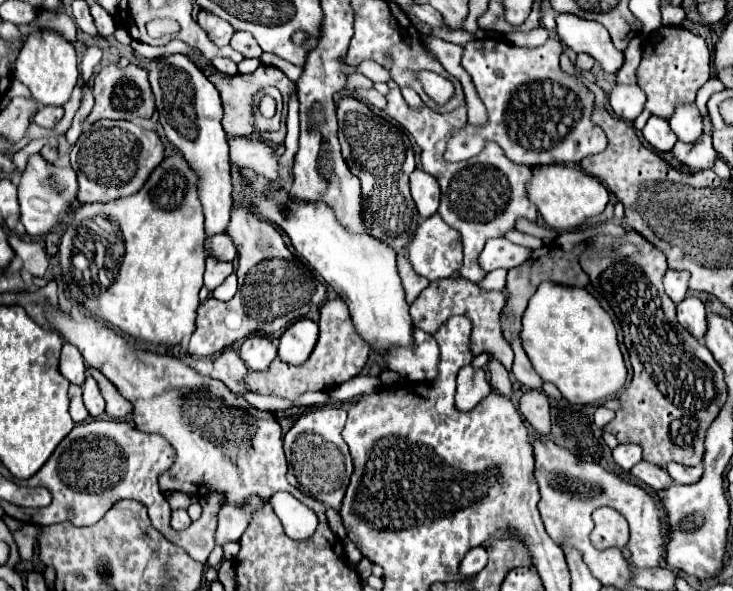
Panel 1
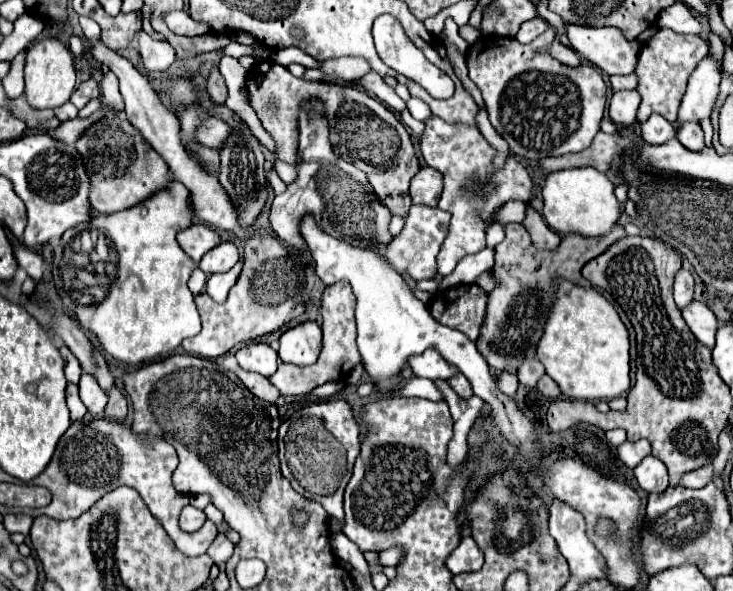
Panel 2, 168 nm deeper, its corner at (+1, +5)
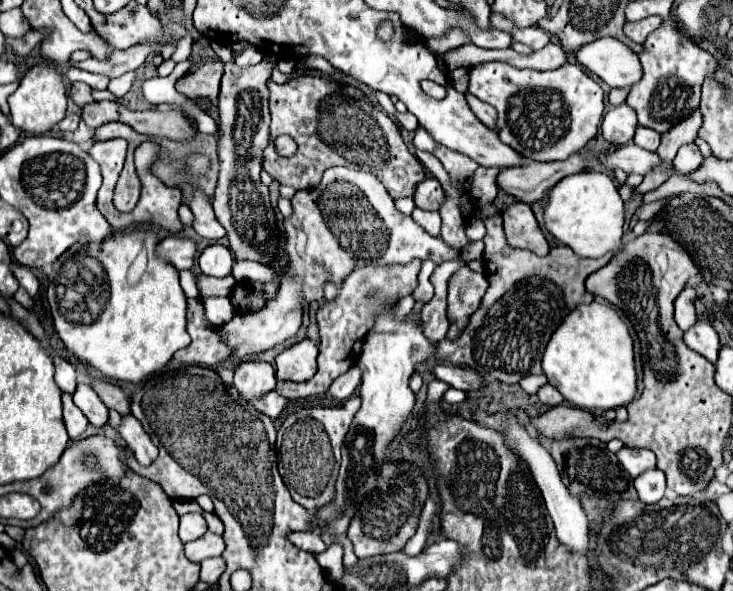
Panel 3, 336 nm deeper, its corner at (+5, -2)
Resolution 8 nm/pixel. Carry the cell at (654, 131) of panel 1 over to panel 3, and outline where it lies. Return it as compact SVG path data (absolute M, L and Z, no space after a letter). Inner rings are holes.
M641 126L637 128L635 138L633 138L633 142L635 142L639 148L645 148L645 150L649 150L649 152L655 152L655 150L657 150L659 140L661 140L661 134L659 134L659 132L655 132L655 130L651 130L651 128L641 128Z

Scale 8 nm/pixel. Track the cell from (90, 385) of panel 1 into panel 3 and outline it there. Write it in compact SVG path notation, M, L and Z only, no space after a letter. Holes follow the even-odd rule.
M77 384L77 390L73 394L73 402L81 408L81 412L87 416L87 420L101 428L109 420L109 410L101 402L101 398L95 394L95 390L89 384Z

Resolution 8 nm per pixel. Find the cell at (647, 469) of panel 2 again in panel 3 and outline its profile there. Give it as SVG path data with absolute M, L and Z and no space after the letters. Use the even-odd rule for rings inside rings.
M647 470L635 478L635 488L639 492L639 500L645 504L655 504L665 494L665 474L661 470Z

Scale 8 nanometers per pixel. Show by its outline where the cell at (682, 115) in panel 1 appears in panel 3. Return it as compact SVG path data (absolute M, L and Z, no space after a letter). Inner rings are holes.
M695 144L681 146L675 160L673 160L677 174L691 174L701 166L701 162L703 162L703 156Z

